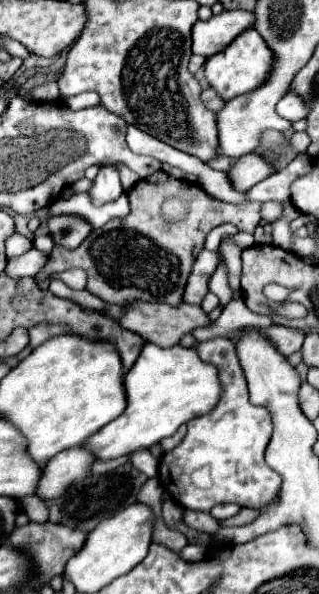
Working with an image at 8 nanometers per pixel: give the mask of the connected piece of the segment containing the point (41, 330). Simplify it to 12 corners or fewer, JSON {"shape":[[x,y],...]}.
{"shape":[[39,323],[29,329],[29,347],[35,349],[51,335],[69,333],[63,325]]}

